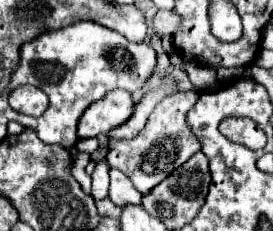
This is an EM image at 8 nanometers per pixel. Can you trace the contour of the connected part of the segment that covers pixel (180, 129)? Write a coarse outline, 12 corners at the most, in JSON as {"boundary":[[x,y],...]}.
{"boundary":[[196,92],[164,98],[110,168],[148,194],[200,150],[186,112]]}

